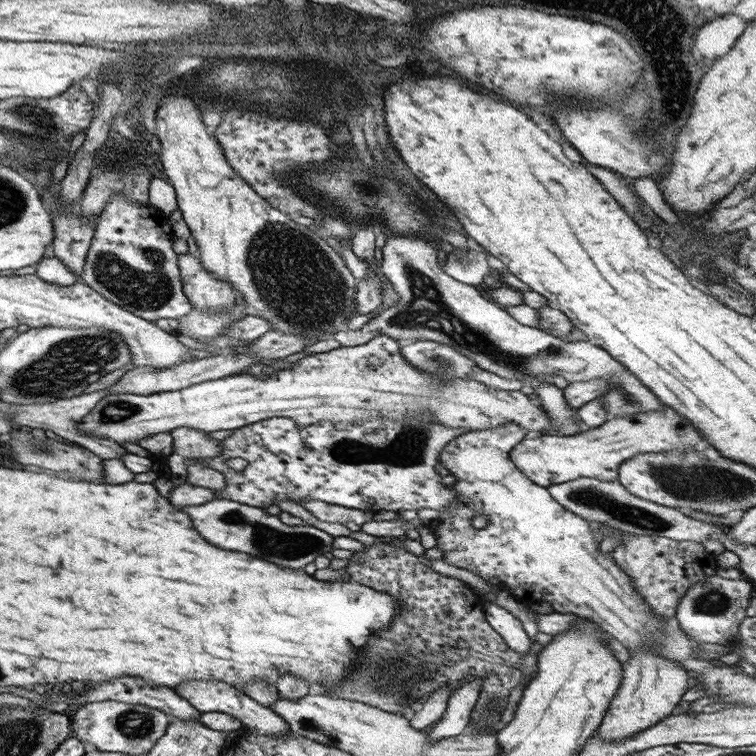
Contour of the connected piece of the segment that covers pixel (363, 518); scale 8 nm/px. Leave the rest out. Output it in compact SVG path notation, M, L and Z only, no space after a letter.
M293 500L323 522L354 522L357 526L371 521L373 512L340 507L319 500Z

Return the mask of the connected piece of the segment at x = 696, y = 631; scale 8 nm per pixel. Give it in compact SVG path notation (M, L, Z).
M714 574L706 576L704 580L696 582L686 590L677 603L675 617L679 630L685 633L695 644L709 642L709 644L727 645L738 640L737 627L746 617L745 608L751 599L751 582L745 578L739 580L723 579Z

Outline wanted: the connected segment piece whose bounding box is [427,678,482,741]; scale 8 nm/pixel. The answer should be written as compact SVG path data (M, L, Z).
M480 678L469 679L451 693L445 712L427 729L430 741L462 734L470 718L470 712L476 706L481 683Z

